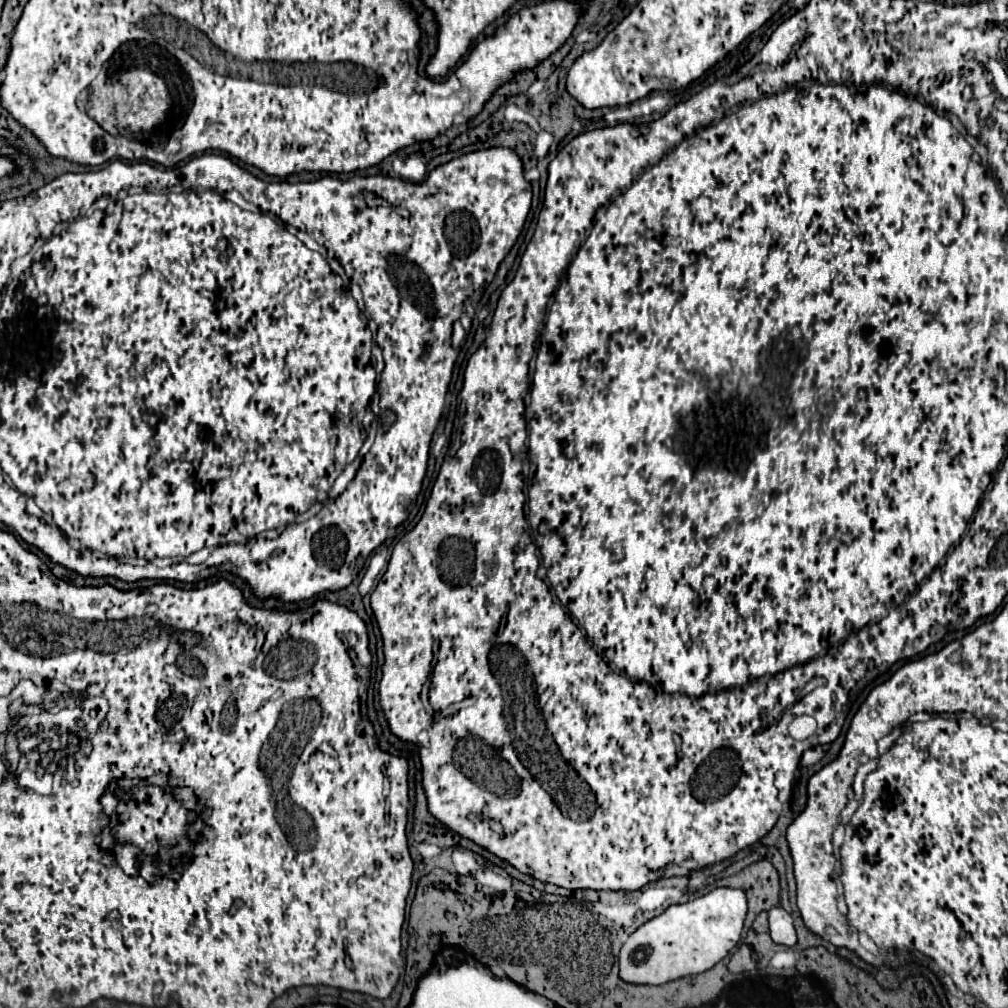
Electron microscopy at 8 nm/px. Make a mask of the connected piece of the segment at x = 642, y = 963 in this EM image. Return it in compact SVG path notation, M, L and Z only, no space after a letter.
M718 887L710 891L708 895L702 895L690 903L684 905L672 905L662 915L646 921L642 927L638 927L628 941L620 949L620 979L634 985L664 985L668 981L686 977L686 975L698 975L708 969L712 969L718 961L722 961L734 945L740 941L742 925L746 919L746 895L740 889L728 889Z

